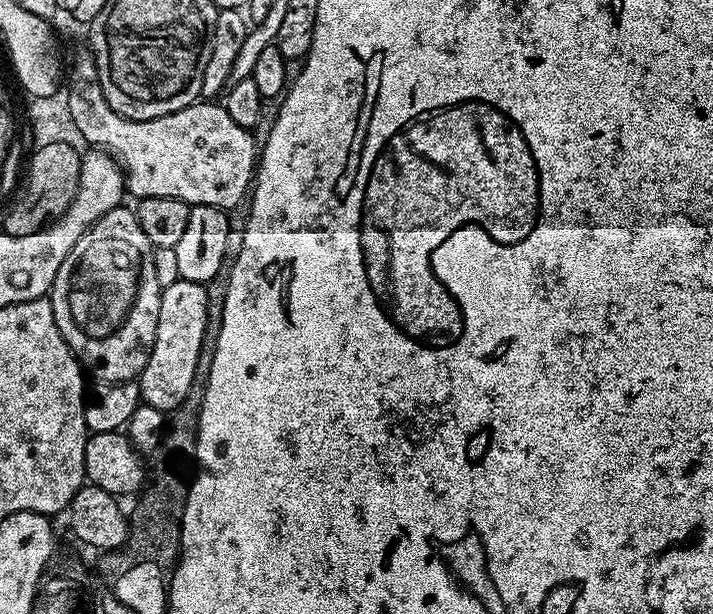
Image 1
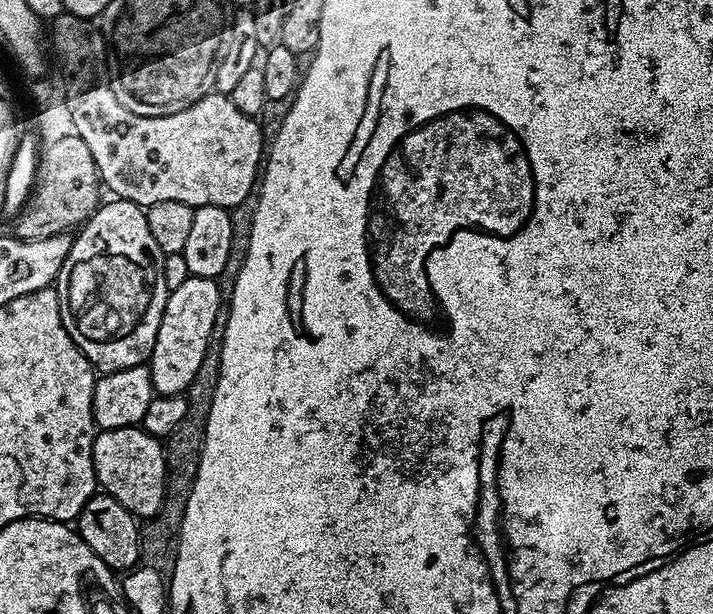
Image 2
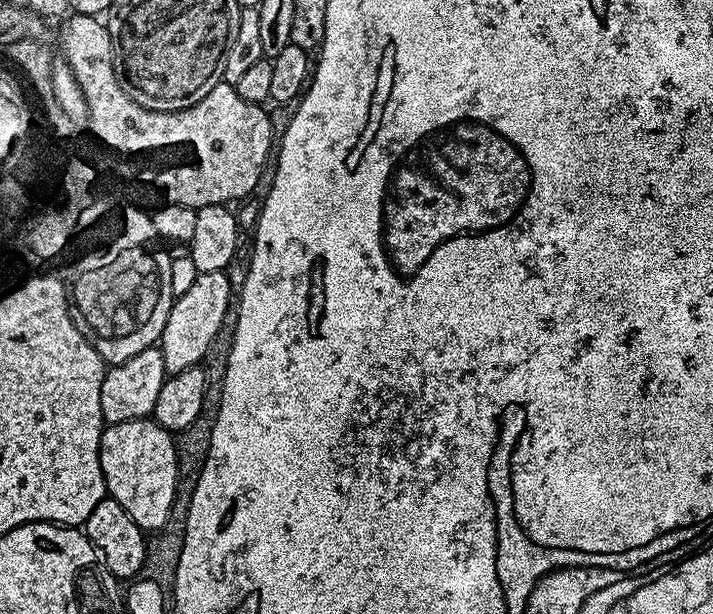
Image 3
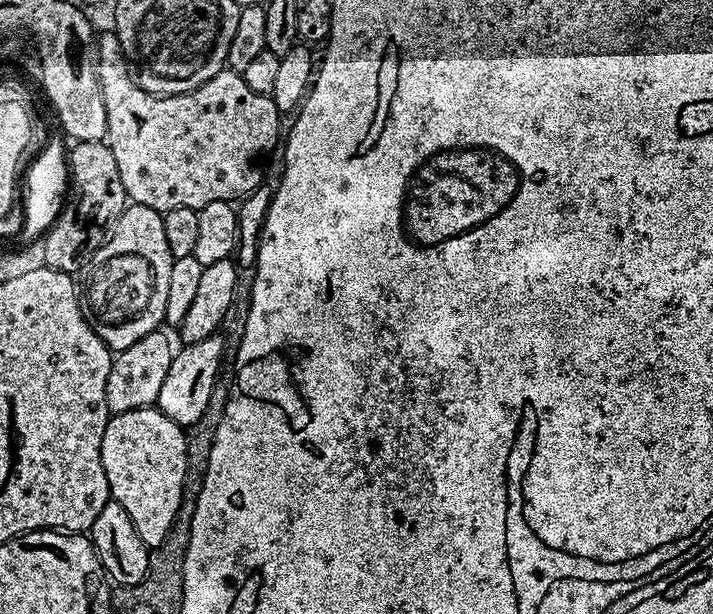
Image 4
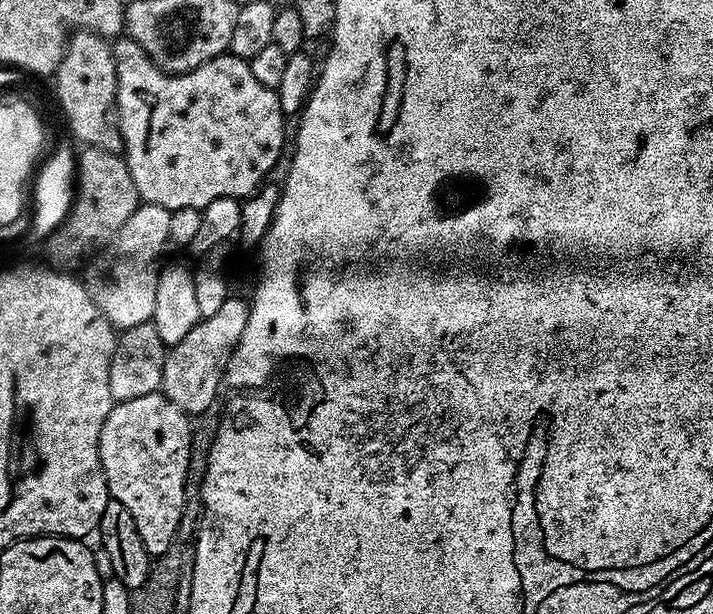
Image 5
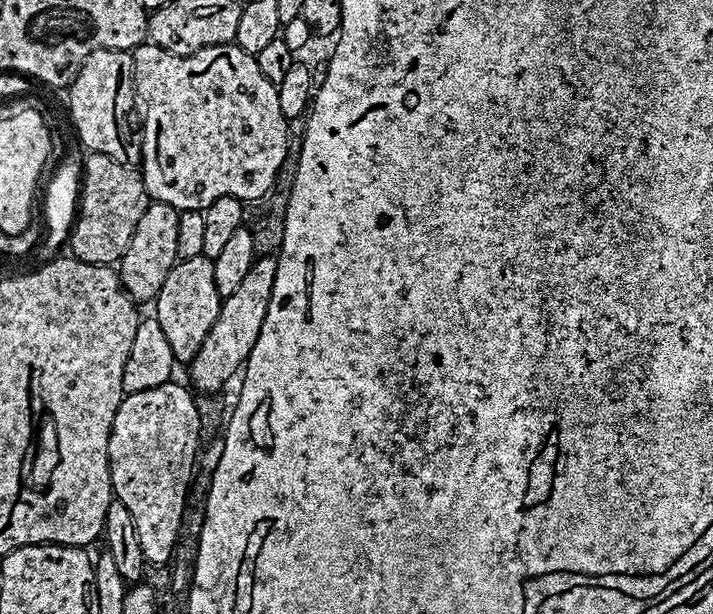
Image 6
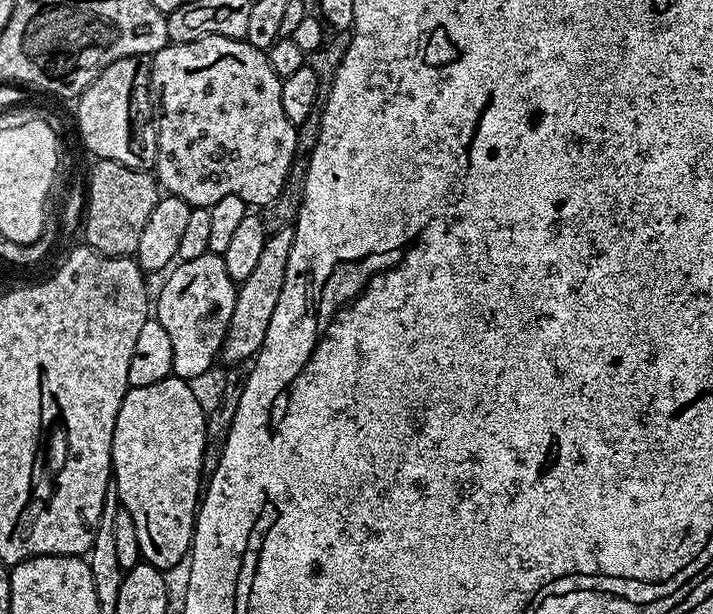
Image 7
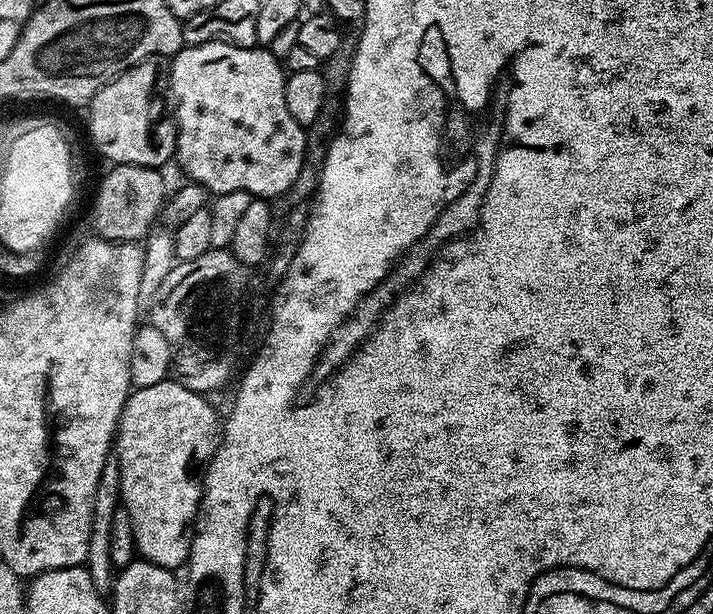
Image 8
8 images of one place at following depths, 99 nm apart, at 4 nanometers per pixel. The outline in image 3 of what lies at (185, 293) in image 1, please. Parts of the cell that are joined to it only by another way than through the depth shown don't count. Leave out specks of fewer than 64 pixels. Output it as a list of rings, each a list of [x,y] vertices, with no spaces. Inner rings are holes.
[[[227,271],[202,272],[196,275],[194,286],[190,286],[186,294],[173,299],[164,332],[158,341],[170,374],[197,367],[203,361],[206,350],[210,350],[210,342],[214,342],[214,334],[218,334],[218,326],[222,326],[222,318],[226,318],[231,293]]]

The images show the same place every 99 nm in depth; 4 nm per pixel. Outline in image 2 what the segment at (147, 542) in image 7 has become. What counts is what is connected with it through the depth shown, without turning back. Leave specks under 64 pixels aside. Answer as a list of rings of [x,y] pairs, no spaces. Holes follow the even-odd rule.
[[[143,427],[97,431],[94,438],[96,483],[137,518],[158,514],[164,501],[164,444]]]

